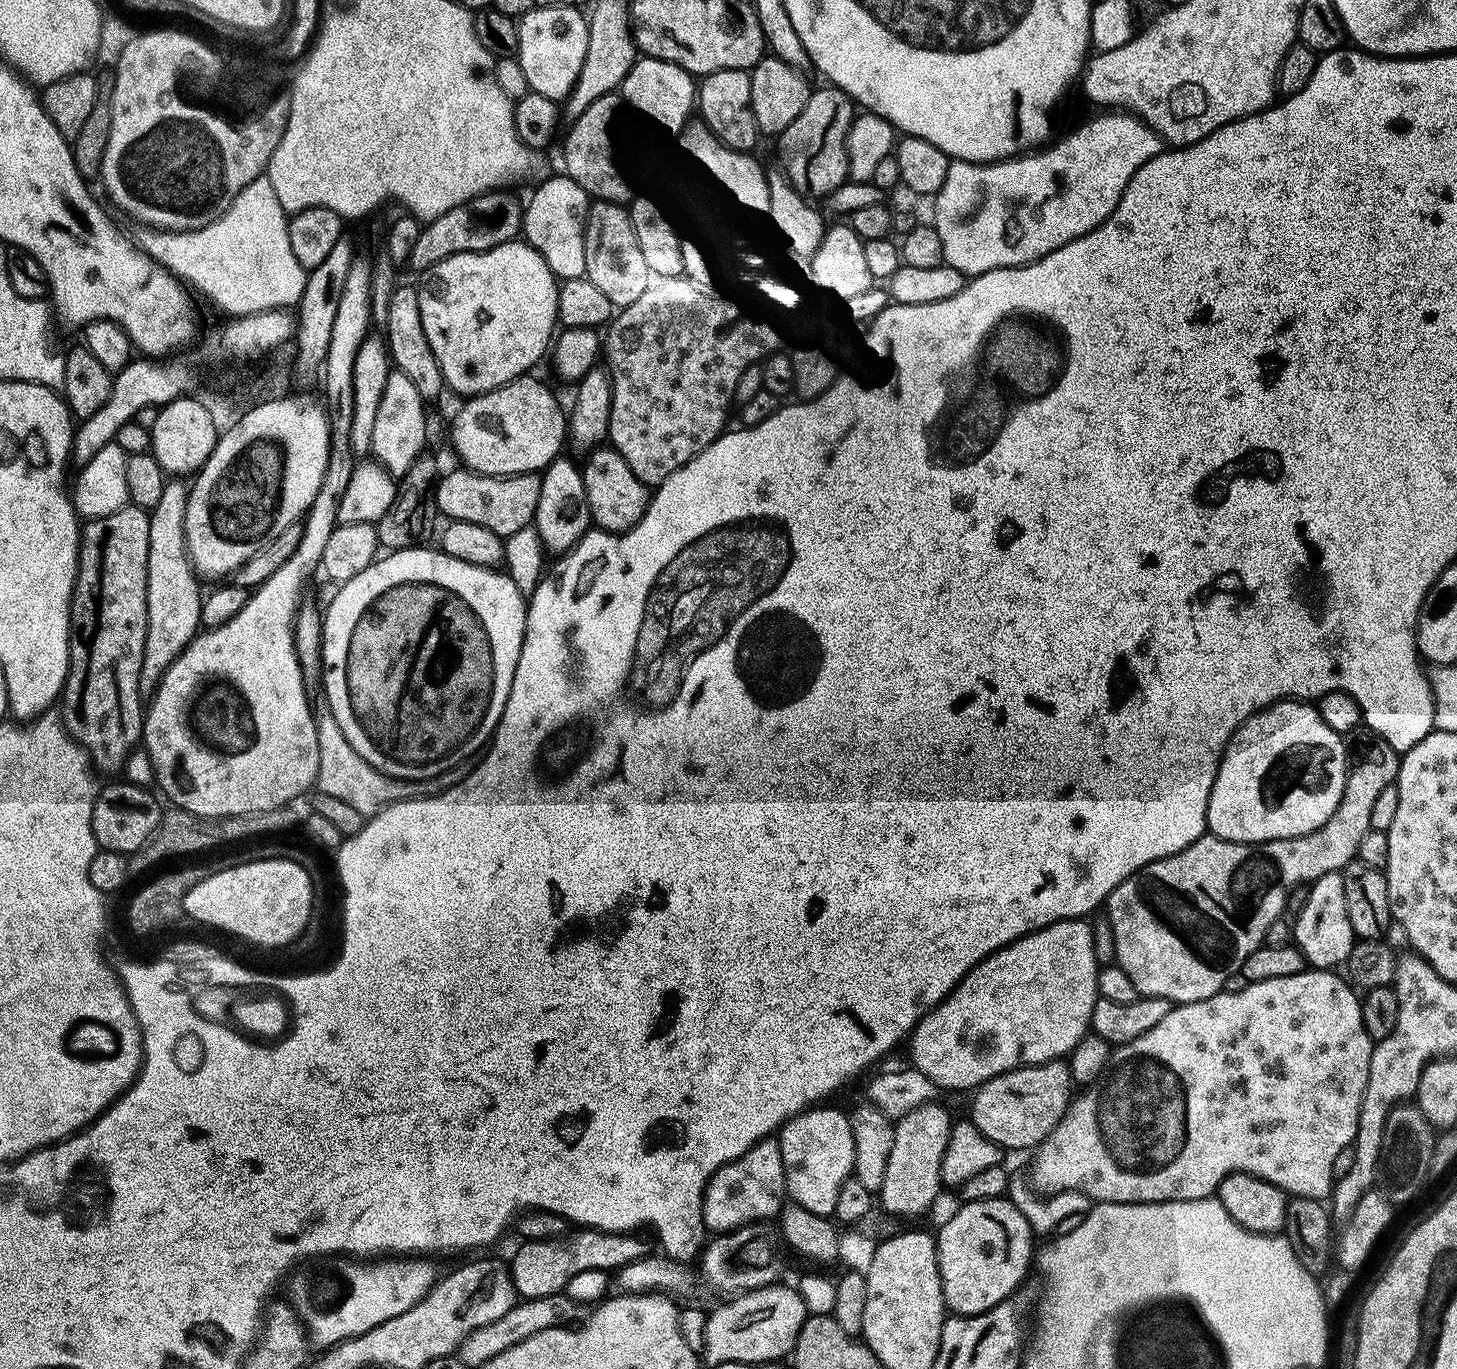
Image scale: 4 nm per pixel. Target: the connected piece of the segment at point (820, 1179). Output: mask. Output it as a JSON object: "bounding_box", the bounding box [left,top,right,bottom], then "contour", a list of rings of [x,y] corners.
{"bounding_box":[779,1106,854,1218],"contour":[[[813,1106],[792,1117],[779,1129],[780,1153],[784,1163],[784,1187],[795,1203],[825,1218],[836,1210],[838,1190],[853,1175],[854,1134],[852,1121],[836,1108]]]}

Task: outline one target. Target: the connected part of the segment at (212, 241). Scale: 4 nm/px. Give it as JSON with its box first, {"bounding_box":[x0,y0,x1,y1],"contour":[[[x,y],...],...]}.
{"bounding_box":[142,175,308,317],"contour":[[[262,175],[201,228],[189,232],[149,231],[142,248],[185,285],[205,292],[222,311],[229,312],[229,317],[286,310],[299,305],[308,273],[291,249],[288,222],[274,186],[267,175]]]}

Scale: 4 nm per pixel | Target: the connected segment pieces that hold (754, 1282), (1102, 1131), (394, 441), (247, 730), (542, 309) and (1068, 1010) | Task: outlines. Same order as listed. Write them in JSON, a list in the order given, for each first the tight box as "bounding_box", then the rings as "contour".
[{"bounding_box":[698,1223,786,1294],"contour":[[[775,1223],[747,1224],[733,1232],[713,1235],[705,1243],[698,1265],[705,1280],[716,1291],[739,1294],[777,1283],[784,1272],[784,1252],[786,1245]]]},{"bounding_box":[1031,970,1374,1204],"contour":[[[1305,970],[1290,974],[1290,978],[1254,982],[1238,993],[1222,991],[1202,1002],[1175,1005],[1154,1030],[1146,1030],[1142,1038],[1119,1045],[1111,1053],[1110,1063],[1099,1083],[1085,1087],[1081,1091],[1084,1093],[1081,1096],[1079,1093],[1069,1104],[1068,1113],[1035,1149],[1031,1187],[1040,1194],[1081,1192],[1089,1201],[1101,1204],[1165,1204],[1171,1200],[1207,1200],[1227,1176],[1245,1172],[1278,1186],[1289,1197],[1305,1196],[1327,1201],[1334,1187],[1334,1158],[1338,1158],[1342,1150],[1353,1147],[1356,1139],[1374,1047],[1362,1022],[1361,997],[1357,989],[1343,975],[1336,974],[1332,970]]]},{"bounding_box":[371,370,428,478],"contour":[[[392,370],[386,380],[381,402],[374,421],[371,455],[393,477],[401,478],[410,470],[411,464],[425,451],[424,439],[428,436],[428,420],[424,417],[426,401],[418,394],[414,382],[399,370]]]},{"bounding_box":[142,262,374,816],"contour":[[[363,262],[353,264],[350,274],[346,274],[342,302],[338,302],[338,315],[334,317],[334,330],[330,333],[330,350],[322,369],[332,450],[328,453],[328,469],[322,486],[303,521],[304,536],[298,542],[298,550],[294,550],[294,554],[290,554],[290,558],[249,595],[246,606],[242,606],[230,622],[201,631],[189,642],[186,650],[182,650],[182,654],[178,654],[166,670],[150,697],[152,705],[147,705],[144,713],[142,748],[148,751],[148,760],[156,771],[161,790],[173,800],[171,803],[175,807],[199,816],[233,816],[270,810],[290,798],[305,795],[308,787],[316,784],[320,765],[316,720],[308,705],[309,689],[304,683],[296,653],[294,625],[305,599],[304,587],[308,584],[308,575],[320,568],[322,550],[336,529],[336,512],[352,477],[354,455],[349,436],[351,419],[354,418],[354,362],[364,337],[369,335],[368,323],[372,324],[374,320],[371,282],[371,267]]]},{"bounding_box":[419,238,560,398],"contour":[[[517,238],[502,246],[494,246],[485,252],[459,252],[435,264],[427,273],[426,279],[428,281],[425,282],[424,288],[419,289],[422,326],[426,338],[430,342],[430,350],[438,362],[440,373],[444,375],[445,385],[449,389],[453,388],[458,395],[464,396],[463,398],[481,396],[490,390],[501,388],[503,384],[508,384],[511,380],[523,377],[527,373],[524,372],[527,368],[534,367],[543,356],[545,359],[546,353],[553,343],[554,333],[558,328],[558,294],[560,290],[557,277],[553,276],[550,266],[546,266],[546,262],[537,248],[531,248],[523,239]]]},{"bounding_box":[906,919,1098,1090],"contour":[[[1087,919],[1059,920],[1050,926],[1040,928],[1036,932],[1027,932],[1025,936],[1018,938],[1014,943],[998,949],[982,962],[978,962],[956,983],[954,991],[938,1007],[931,1008],[930,1011],[920,1017],[906,1044],[906,1048],[912,1051],[911,1067],[915,1068],[917,1072],[926,1074],[926,1078],[930,1078],[930,1082],[937,1089],[969,1088],[969,1090],[975,1090],[990,1078],[1015,1068],[1022,1068],[1025,1064],[1046,1064],[1051,1060],[1067,1057],[1074,1050],[1074,1046],[1078,1046],[1078,1042],[1082,1042],[1082,1038],[1089,1035],[1092,1026],[1092,1011],[1098,999],[1096,991],[1097,971],[1092,924]]]}]

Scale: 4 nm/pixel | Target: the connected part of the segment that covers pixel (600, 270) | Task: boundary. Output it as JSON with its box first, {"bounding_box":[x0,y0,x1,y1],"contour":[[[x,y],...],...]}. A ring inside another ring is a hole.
{"bounding_box":[584,199,650,309],"contour":[[[598,199],[589,203],[588,215],[584,221],[584,249],[584,275],[590,282],[594,282],[594,286],[602,289],[602,294],[606,294],[606,298],[610,298],[617,309],[630,306],[630,302],[638,302],[638,298],[646,294],[650,286],[650,273],[625,205]]]}

